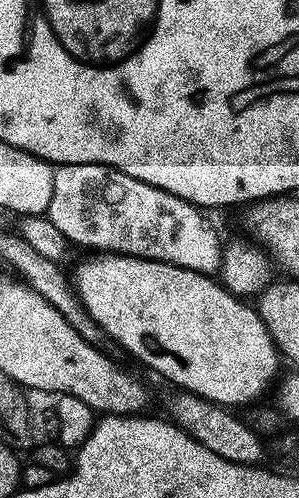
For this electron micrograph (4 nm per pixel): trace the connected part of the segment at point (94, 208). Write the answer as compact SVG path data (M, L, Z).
M62 164L54 170L54 189L47 210L52 221L74 246L84 246L96 252L115 252L116 255L146 257L147 260L164 261L213 277L220 271L223 256L223 239L207 216L195 204L188 203L168 191L142 182L124 171L107 164Z

